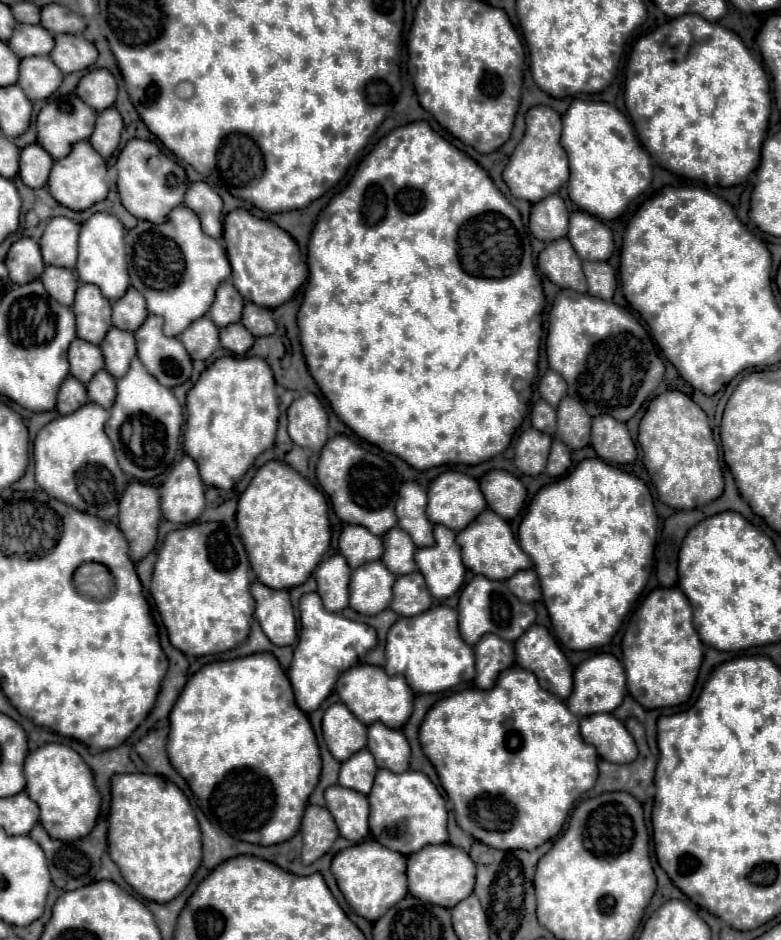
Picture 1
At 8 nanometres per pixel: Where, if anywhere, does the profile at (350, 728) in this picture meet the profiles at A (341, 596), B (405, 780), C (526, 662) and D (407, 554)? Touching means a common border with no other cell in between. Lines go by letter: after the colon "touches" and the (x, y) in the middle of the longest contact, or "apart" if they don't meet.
A: apart
B: apart
C: apart
D: apart

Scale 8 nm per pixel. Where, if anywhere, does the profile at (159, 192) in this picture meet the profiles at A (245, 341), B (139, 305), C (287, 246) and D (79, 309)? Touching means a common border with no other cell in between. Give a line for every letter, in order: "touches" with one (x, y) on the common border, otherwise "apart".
A: apart
B: apart
C: apart
D: apart

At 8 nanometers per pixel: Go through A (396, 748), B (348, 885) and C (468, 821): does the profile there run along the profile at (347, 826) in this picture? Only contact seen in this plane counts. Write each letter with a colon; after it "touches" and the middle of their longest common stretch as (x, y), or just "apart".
A: apart
B: touches (362, 841)
C: apart

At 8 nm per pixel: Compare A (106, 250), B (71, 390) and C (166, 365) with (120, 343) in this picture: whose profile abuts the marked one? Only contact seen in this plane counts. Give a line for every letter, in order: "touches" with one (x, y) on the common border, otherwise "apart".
A: apart
B: apart
C: touches (135, 344)

